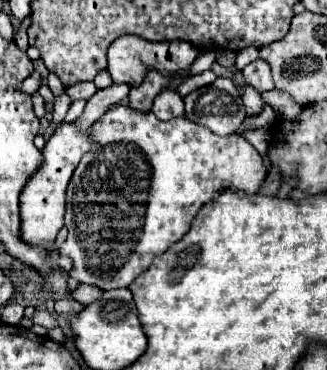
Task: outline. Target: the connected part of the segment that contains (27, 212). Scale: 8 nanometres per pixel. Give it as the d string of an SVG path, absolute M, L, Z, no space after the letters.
M64 122L56 128L52 138L46 142L42 154L44 164L38 174L26 184L26 190L22 190L20 198L20 214L22 214L22 238L26 238L30 244L46 246L52 250L54 238L58 230L64 226L64 208L66 208L66 188L68 182L80 162L80 158L90 150L90 130L80 130L76 122Z

